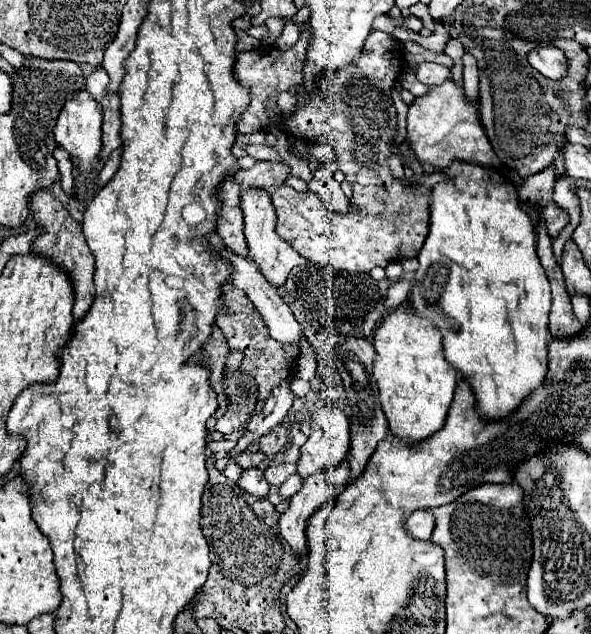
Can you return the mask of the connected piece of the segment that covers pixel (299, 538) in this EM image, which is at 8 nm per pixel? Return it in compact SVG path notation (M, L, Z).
M319 471L303 479L303 487L289 499L289 509L279 519L279 531L297 555L305 555L307 551L307 519L333 497L335 489L327 479L327 471Z

